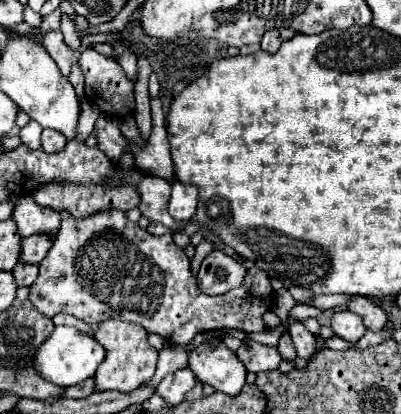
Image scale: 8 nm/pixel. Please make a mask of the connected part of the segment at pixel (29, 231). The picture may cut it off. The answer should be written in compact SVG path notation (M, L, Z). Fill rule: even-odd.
M22 195L18 197L18 203L14 207L14 221L18 223L18 233L22 237L30 237L36 233L56 237L62 215L50 207L40 207L32 199L32 195Z

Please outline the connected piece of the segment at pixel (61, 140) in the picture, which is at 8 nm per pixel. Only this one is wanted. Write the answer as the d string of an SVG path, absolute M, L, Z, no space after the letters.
M44 129L42 133L42 149L46 153L58 153L66 147L66 137L62 133L56 133L54 129Z

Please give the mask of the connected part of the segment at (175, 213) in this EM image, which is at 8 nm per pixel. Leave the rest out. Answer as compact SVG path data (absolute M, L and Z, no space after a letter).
M174 181L168 213L174 217L174 221L188 221L196 213L196 201L198 201L198 189L194 185L182 185Z

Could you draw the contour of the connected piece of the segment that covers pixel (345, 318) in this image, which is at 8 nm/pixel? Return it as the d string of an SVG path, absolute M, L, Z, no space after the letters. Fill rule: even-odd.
M352 311L334 313L330 327L332 327L332 331L334 331L336 337L340 337L340 339L352 343L352 345L366 333L366 327L360 321L360 315L356 315Z

